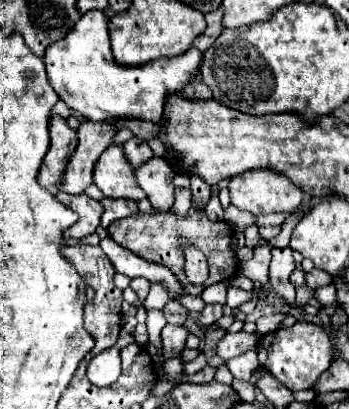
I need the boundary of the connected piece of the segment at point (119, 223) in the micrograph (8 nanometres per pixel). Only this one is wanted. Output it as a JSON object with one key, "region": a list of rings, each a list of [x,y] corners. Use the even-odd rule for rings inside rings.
{"region":[[[190,208],[190,212],[184,218],[176,218],[172,212],[160,212],[156,210],[154,214],[142,214],[138,212],[136,216],[124,218],[124,220],[116,220],[108,226],[108,234],[114,242],[118,242],[122,248],[130,250],[132,254],[148,260],[148,262],[156,262],[162,264],[166,268],[170,268],[172,272],[178,274],[178,278],[182,280],[182,284],[186,286],[186,290],[192,296],[200,296],[202,290],[210,284],[216,282],[224,282],[228,278],[232,278],[238,272],[238,260],[232,248],[232,238],[234,238],[234,230],[228,222],[212,222],[208,220],[208,216],[204,216],[202,208]],[[182,238],[192,242],[192,246],[196,246],[208,260],[208,278],[204,284],[192,284],[188,282],[186,274],[184,274],[184,252],[182,252]]]}

